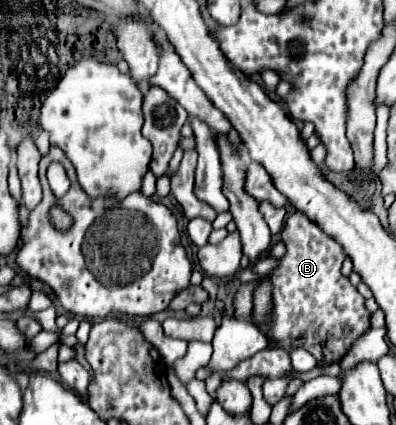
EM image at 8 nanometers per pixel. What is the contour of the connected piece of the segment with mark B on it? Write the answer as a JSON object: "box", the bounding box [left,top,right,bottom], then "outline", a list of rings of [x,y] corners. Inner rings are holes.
{"box":[262,212,370,366],"outline":[[[296,212],[286,218],[286,226],[282,230],[282,242],[286,244],[288,252],[280,258],[280,266],[272,272],[272,284],[274,284],[274,318],[268,326],[262,326],[262,330],[270,336],[274,342],[274,348],[306,348],[312,352],[318,360],[318,366],[338,364],[350,346],[370,328],[370,312],[364,308],[364,298],[358,294],[356,286],[350,284],[346,276],[340,274],[342,262],[346,260],[346,254],[342,246],[328,234],[324,234],[318,224],[308,220],[302,212]]]}

